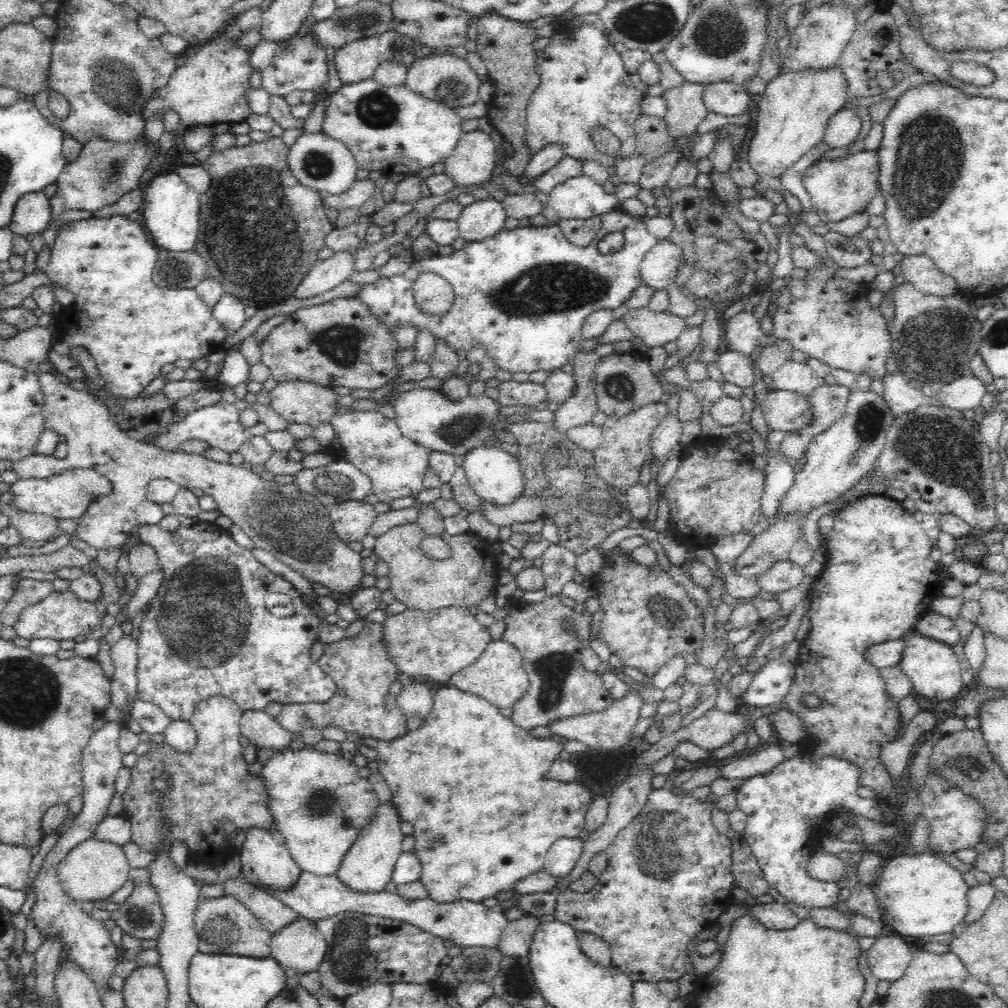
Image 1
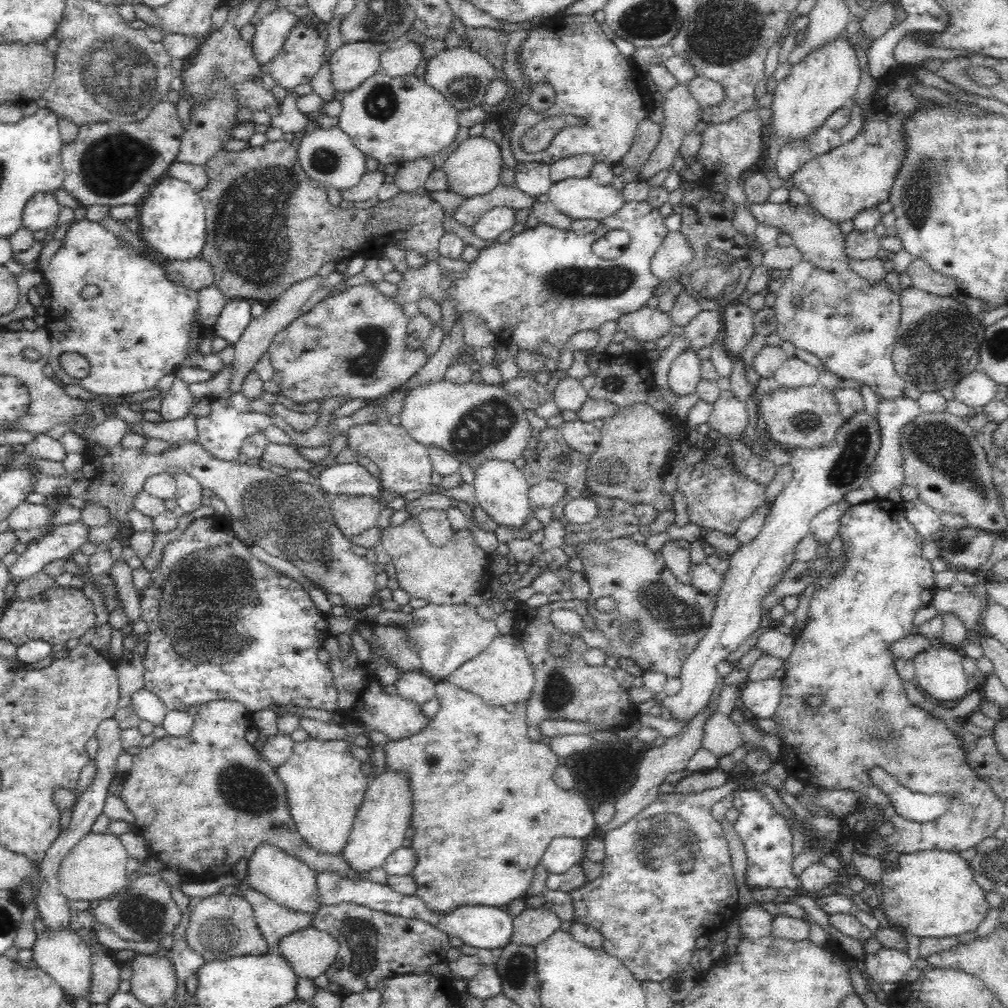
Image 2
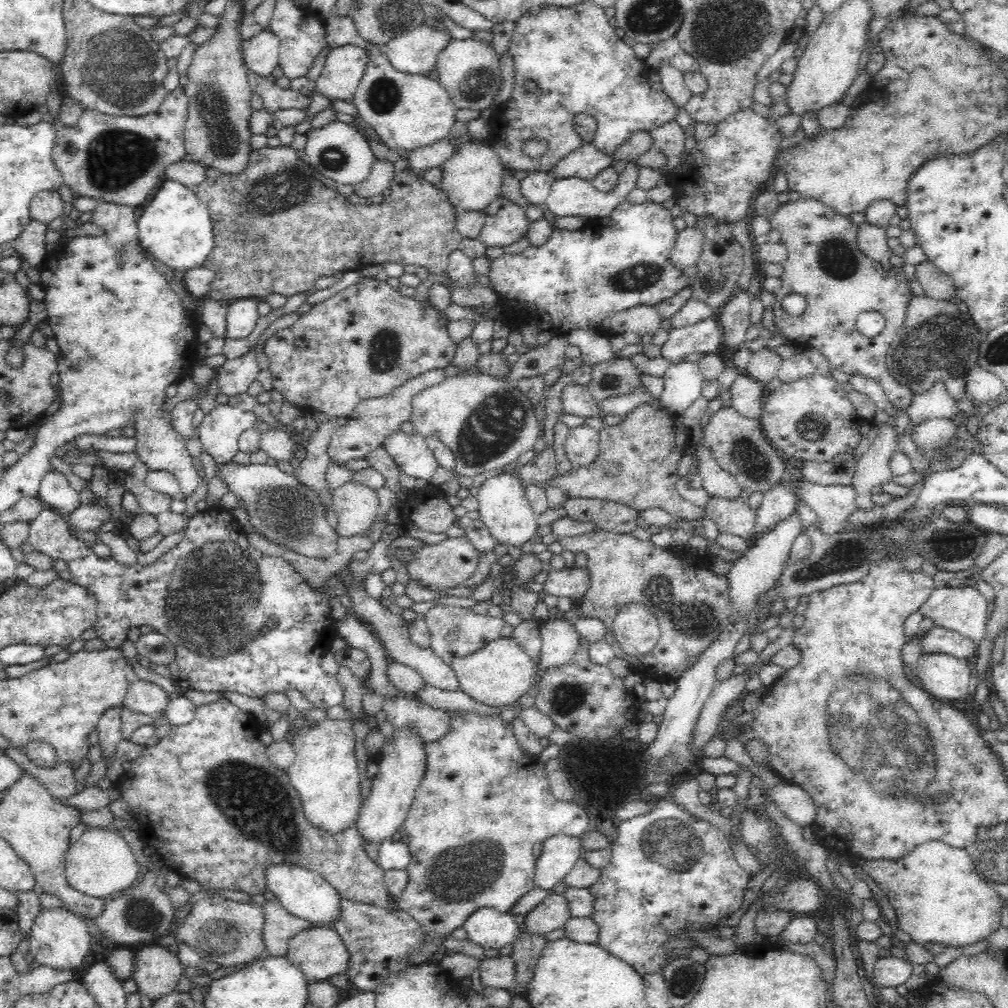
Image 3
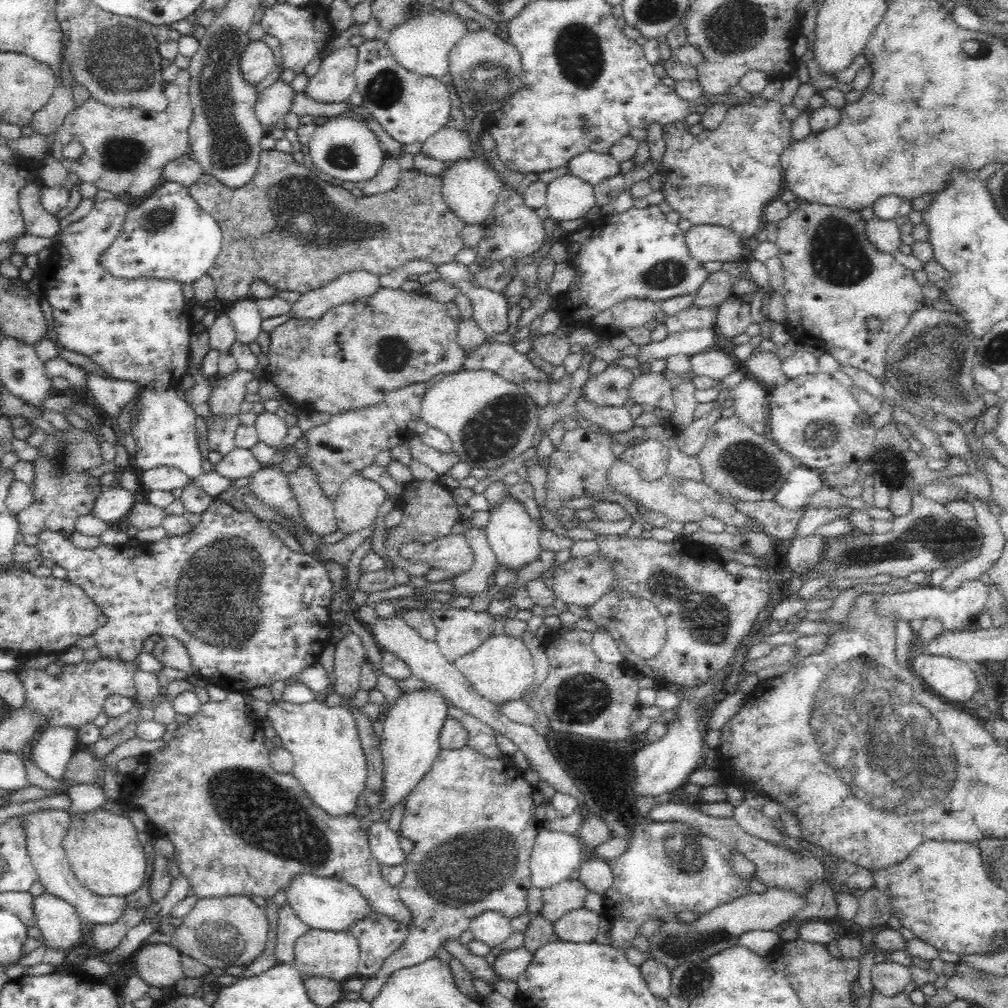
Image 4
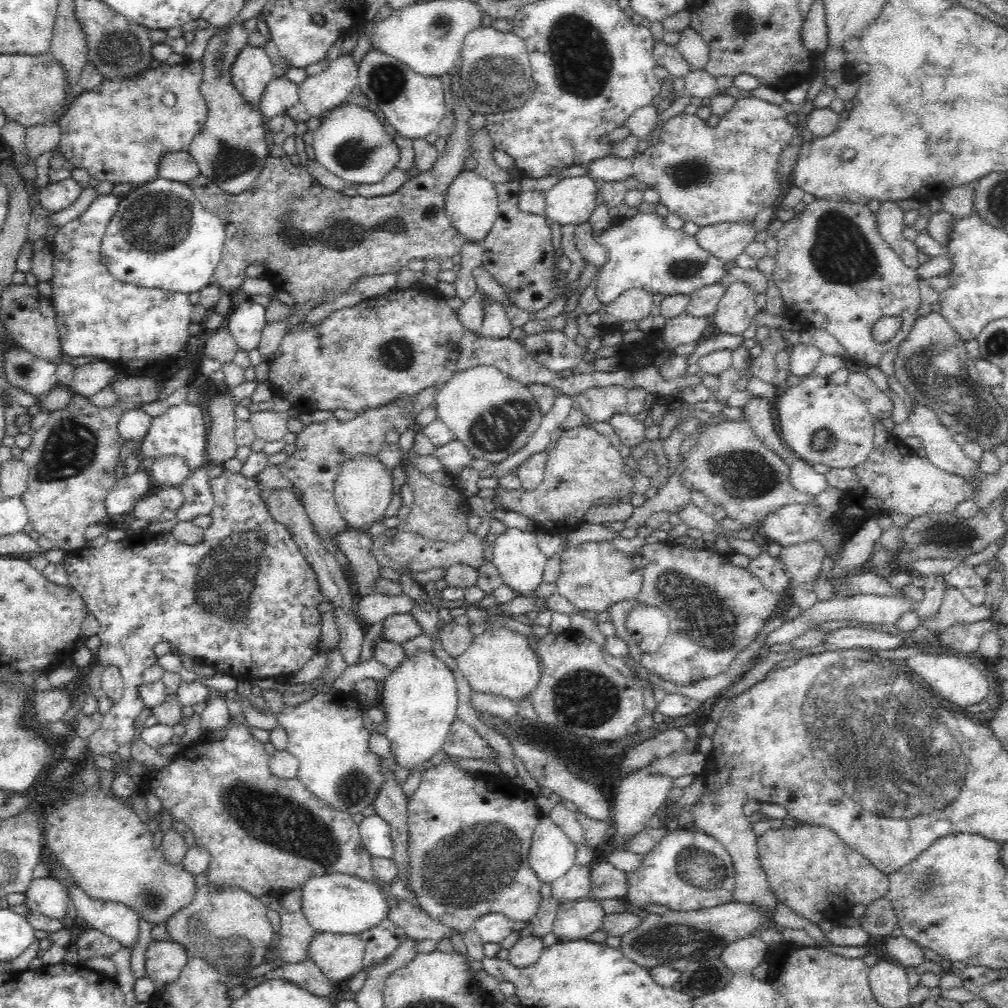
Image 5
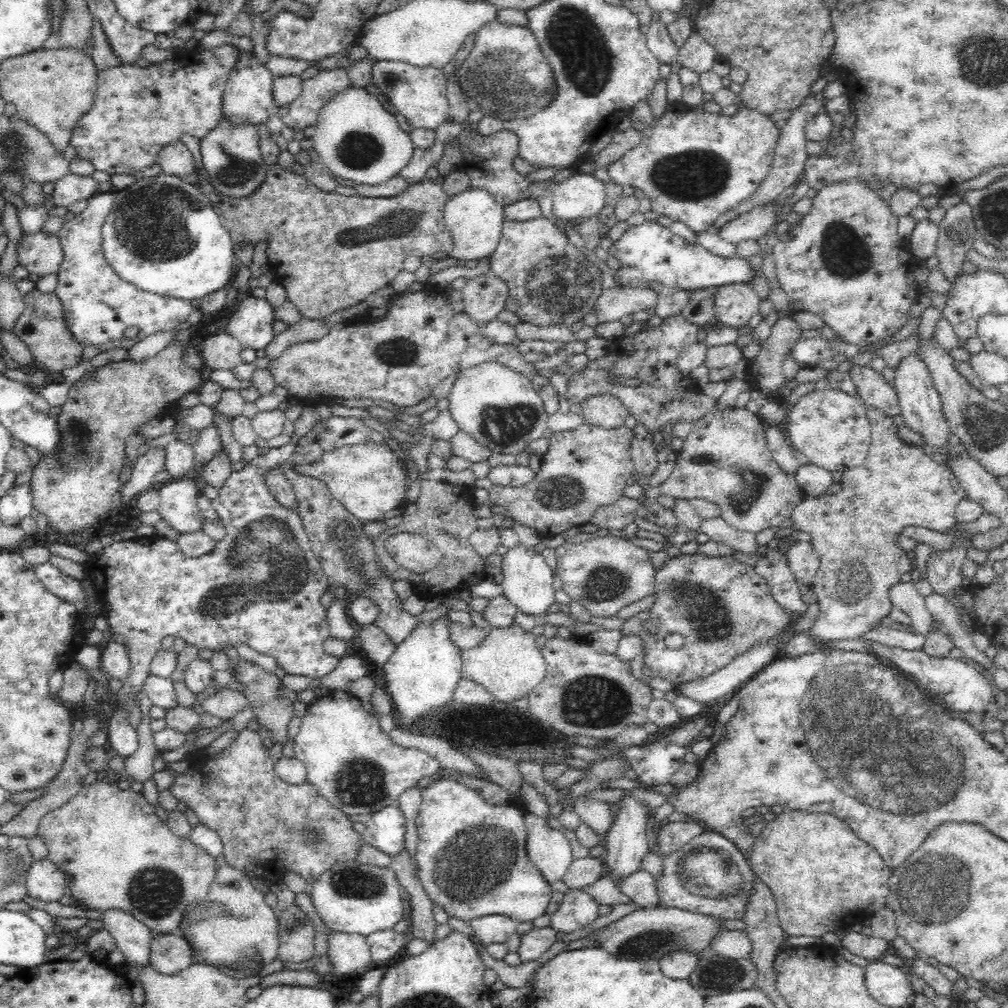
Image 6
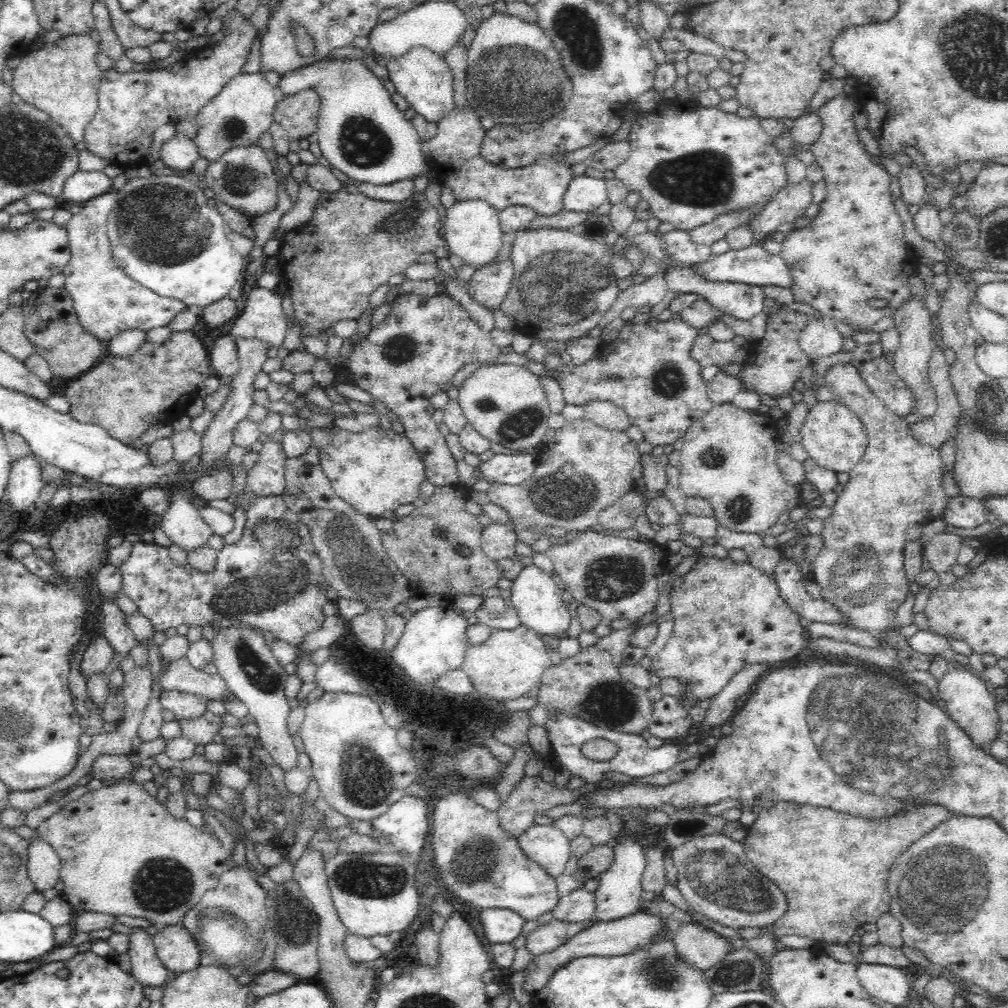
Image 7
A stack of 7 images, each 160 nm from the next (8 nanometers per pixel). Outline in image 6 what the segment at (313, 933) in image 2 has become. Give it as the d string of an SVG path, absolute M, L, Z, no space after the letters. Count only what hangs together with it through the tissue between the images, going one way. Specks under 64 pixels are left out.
M334 932L329 934L326 953L331 971L336 976L348 976L364 970L371 956L365 936L358 933Z

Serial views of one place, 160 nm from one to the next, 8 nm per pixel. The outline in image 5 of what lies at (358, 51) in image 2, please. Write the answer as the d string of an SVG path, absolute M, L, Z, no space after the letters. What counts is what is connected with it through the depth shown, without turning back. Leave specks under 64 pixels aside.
M342 52L338 58L328 63L328 66L319 74L308 76L298 89L299 100L295 106L288 110L288 116L296 123L308 121L312 117L322 117L328 111L343 105L346 98L357 85L357 64L352 59L352 52Z

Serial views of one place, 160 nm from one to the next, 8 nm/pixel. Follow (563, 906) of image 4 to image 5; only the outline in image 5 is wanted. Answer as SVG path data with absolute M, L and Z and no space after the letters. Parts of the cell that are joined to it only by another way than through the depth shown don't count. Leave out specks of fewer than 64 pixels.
M574 865L564 876L551 882L551 895L558 904L590 898L590 866Z

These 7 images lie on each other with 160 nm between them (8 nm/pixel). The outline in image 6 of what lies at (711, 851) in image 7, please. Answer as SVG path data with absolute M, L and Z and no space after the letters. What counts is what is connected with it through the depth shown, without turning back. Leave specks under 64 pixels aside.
M705 830L678 850L662 856L662 874L654 875L659 904L736 920L744 914L744 902L750 896L750 882L754 872L742 851L716 832Z

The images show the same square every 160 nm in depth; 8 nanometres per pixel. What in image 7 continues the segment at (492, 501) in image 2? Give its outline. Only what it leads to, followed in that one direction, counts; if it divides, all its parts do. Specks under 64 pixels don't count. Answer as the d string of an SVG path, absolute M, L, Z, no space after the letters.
M534 564L523 566L521 572L512 579L511 602L514 609L518 612L519 620L522 625L534 630L534 633L556 636L568 630L572 622L569 607L563 605L562 592L558 586L552 582L552 576Z

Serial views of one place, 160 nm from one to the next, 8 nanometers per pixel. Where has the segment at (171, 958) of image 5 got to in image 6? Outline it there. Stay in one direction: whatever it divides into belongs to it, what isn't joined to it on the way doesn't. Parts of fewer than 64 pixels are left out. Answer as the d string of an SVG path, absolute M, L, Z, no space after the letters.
M178 932L159 934L150 942L148 960L156 972L176 974L194 962L193 947Z

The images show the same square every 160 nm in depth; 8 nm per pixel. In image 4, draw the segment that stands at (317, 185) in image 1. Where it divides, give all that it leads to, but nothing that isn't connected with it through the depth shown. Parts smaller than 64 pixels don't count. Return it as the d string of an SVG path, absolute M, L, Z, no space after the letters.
M332 117L325 124L317 125L313 138L307 146L310 148L313 163L325 174L343 182L359 183L370 180L388 156L380 148L380 142L374 132L356 118Z

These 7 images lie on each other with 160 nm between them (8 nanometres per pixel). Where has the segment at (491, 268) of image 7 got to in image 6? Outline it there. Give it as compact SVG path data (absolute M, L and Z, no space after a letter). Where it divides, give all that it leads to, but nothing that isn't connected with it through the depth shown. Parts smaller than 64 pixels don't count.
M479 275L466 280L462 294L463 312L482 325L497 318L505 308L506 283L494 275Z

